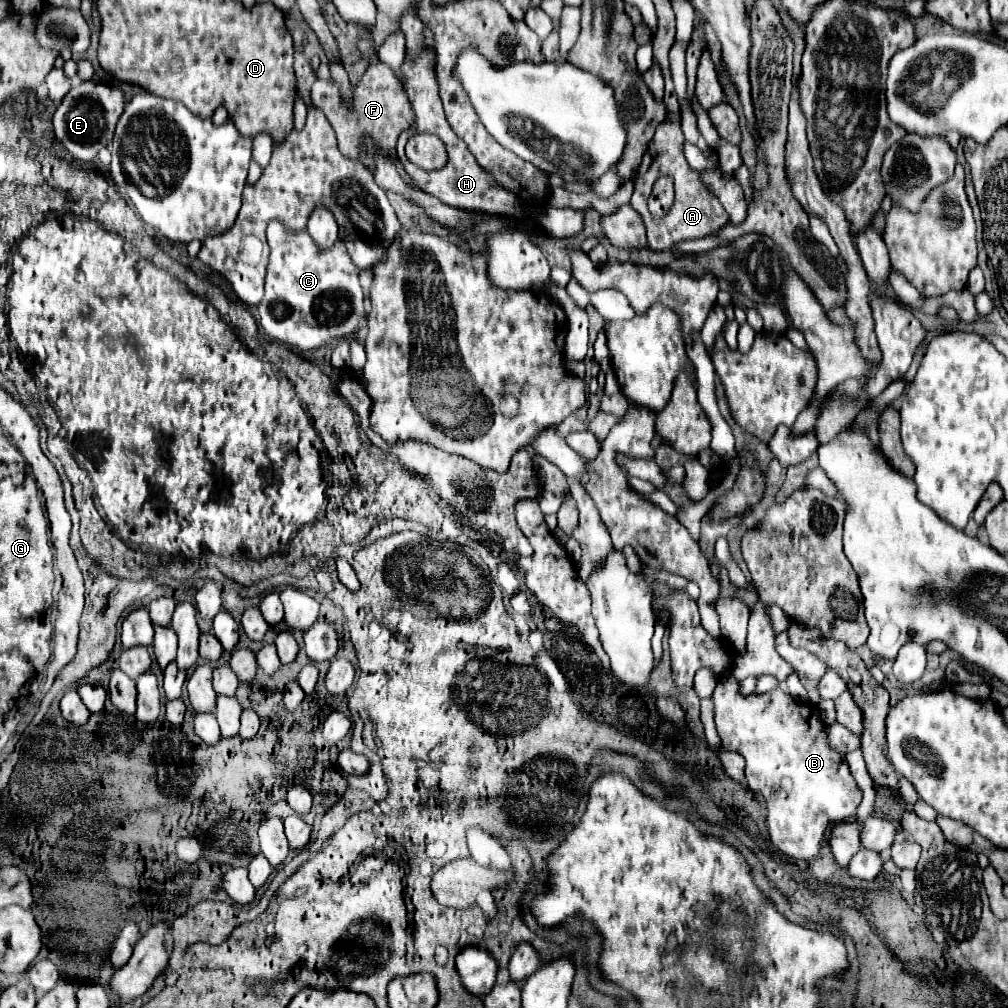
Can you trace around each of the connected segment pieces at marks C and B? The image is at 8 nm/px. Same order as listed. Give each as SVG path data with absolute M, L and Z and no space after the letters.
M280 220L268 224L266 240L270 246L270 262L266 268L264 298L258 304L264 332L300 350L320 348L330 338L352 338L362 318L366 318L366 310L358 280L360 270L350 260L344 242L338 240L332 248L320 250L306 230L288 230Z
M724 672L714 690L716 704L716 728L722 740L722 746L728 750L740 752L746 760L746 780L748 788L760 790L766 800L766 826L770 832L770 840L784 854L798 860L812 860L818 856L826 832L834 824L854 822L856 808L862 802L862 790L858 788L852 772L848 768L846 756L834 752L828 744L828 728L820 716L818 706L810 702L798 702L790 694L784 694L780 688L766 694L742 694L740 682L732 672Z

